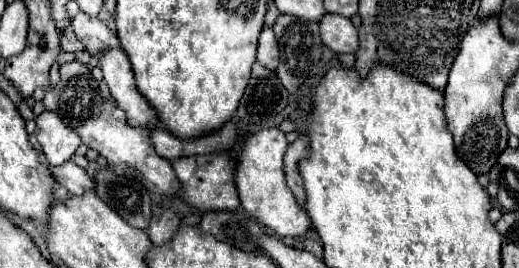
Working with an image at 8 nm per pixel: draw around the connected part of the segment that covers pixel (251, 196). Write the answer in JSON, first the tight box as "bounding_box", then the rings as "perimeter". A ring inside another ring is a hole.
{"bounding_box":[237,128,311,236],"perimeter":[[[263,128],[261,132],[249,136],[245,140],[245,148],[239,158],[237,166],[237,190],[241,198],[241,206],[257,218],[261,224],[271,228],[277,236],[305,236],[311,230],[311,218],[307,212],[297,204],[293,192],[285,182],[283,172],[283,154],[287,150],[285,132],[279,128]]]}

